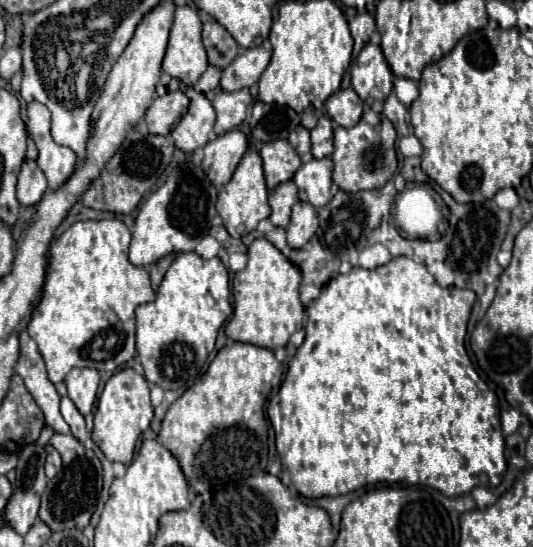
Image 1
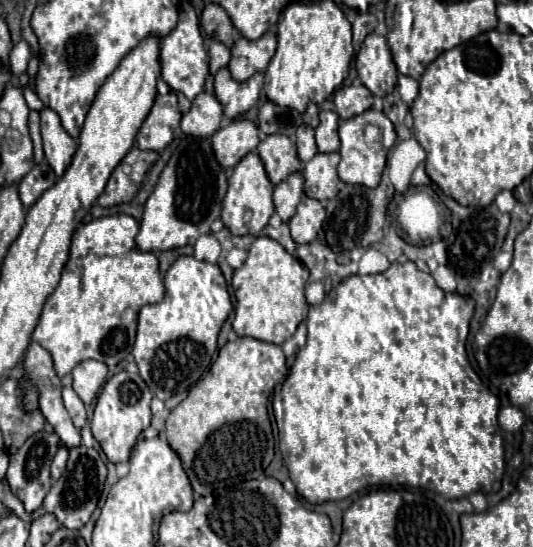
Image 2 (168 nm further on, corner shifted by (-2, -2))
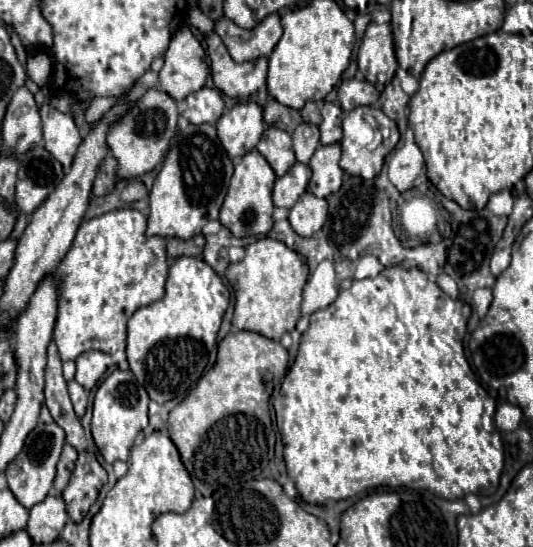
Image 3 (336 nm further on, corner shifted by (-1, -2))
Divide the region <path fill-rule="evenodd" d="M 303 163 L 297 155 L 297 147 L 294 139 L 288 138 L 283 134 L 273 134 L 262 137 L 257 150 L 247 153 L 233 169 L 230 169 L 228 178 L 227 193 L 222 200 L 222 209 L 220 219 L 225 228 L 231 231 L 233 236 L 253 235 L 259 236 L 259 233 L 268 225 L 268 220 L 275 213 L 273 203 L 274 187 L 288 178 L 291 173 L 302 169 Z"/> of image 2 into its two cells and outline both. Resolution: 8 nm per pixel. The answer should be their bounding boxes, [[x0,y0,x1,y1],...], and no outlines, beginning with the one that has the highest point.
[[257,134,304,186],[220,150,275,236]]

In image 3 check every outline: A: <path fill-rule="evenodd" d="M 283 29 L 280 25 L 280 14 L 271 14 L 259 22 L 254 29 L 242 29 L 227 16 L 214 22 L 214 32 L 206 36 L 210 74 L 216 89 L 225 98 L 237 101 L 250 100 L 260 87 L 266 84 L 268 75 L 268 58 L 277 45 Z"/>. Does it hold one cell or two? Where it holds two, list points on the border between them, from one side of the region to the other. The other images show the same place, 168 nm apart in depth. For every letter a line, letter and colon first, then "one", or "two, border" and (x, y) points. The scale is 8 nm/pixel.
A: two, border (214, 31), (236, 62), (255, 60), (261, 56), (267, 58)

